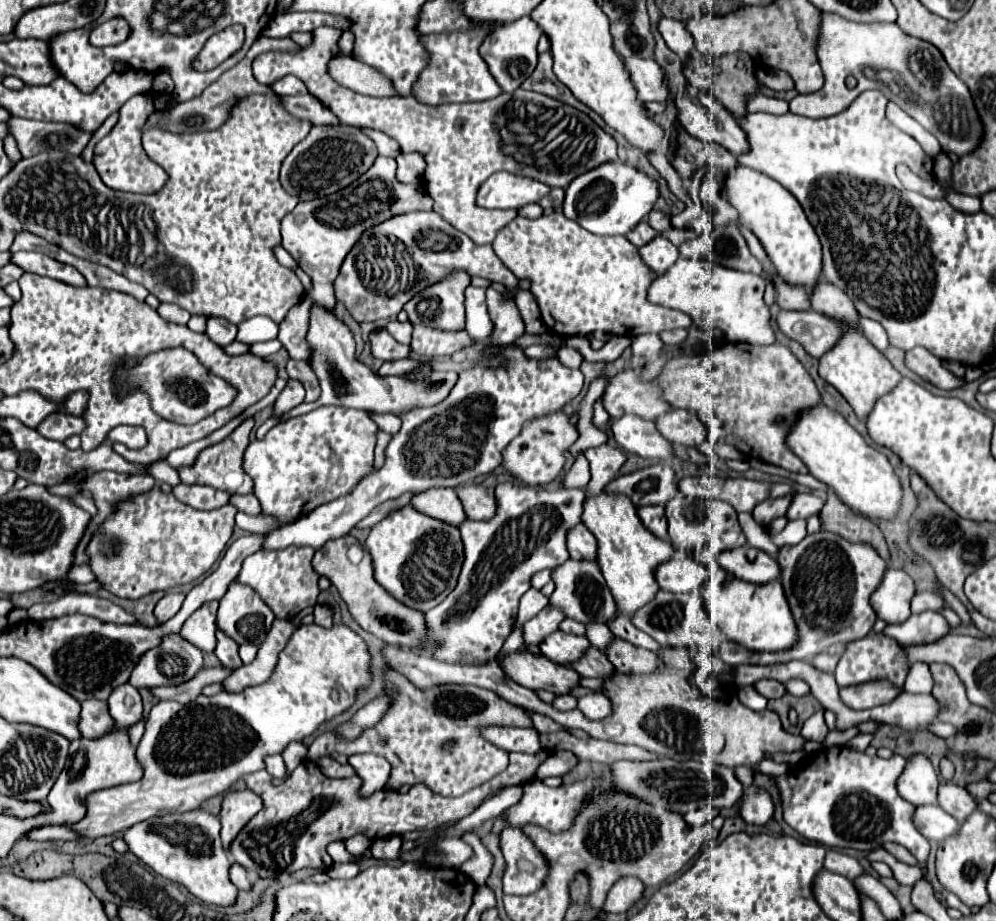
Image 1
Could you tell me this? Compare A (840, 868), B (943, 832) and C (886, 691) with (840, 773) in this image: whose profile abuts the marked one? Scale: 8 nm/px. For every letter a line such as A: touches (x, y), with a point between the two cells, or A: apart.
A: touches (834, 848)
B: touches (917, 828)
C: apart

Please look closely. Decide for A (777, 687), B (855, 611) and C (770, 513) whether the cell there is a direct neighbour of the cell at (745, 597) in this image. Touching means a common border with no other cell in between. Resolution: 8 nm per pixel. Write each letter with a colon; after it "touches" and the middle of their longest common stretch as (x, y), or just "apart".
A: apart
B: touches (793, 619)
C: apart

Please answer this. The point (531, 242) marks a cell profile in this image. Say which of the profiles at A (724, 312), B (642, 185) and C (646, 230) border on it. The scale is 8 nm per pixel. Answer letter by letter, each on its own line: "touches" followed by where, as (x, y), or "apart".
A: touches (664, 305)
B: touches (587, 229)
C: touches (631, 241)

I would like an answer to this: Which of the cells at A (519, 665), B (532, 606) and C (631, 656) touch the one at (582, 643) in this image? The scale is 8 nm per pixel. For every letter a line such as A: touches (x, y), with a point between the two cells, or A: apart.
A: touches (553, 661)
B: apart
C: apart

